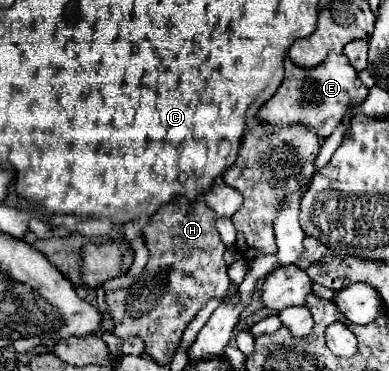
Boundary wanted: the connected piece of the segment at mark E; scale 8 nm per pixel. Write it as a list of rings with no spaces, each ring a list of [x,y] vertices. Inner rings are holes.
[[[330,53],[324,59],[324,63],[310,69],[296,67],[288,57],[284,57],[284,69],[286,75],[282,85],[268,99],[268,103],[260,107],[260,111],[254,117],[256,123],[268,123],[276,129],[288,125],[304,125],[304,127],[312,127],[316,135],[320,135],[320,139],[328,139],[332,131],[340,125],[348,107],[360,105],[368,95],[368,89],[362,85],[358,73],[344,55]]]

